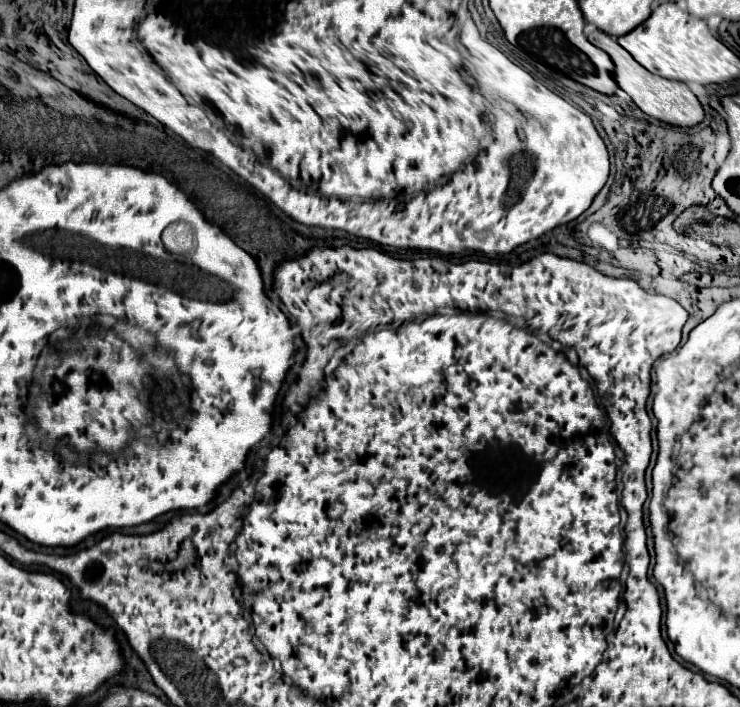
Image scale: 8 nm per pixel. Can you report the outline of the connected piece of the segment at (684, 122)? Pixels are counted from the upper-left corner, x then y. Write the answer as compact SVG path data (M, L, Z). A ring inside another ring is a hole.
M594 30L588 40L602 48L610 58L612 62L616 64L616 72L614 72L614 78L618 82L618 86L634 100L634 104L648 116L660 120L660 122L666 122L666 124L672 124L672 126L682 126L682 128L690 128L690 126L696 126L702 118L704 118L704 110L698 102L698 98L690 92L690 88L682 82L674 82L674 80L668 80L668 78L662 78L662 76L656 76L656 74L650 74L648 70L642 70L642 66L638 66L638 62L634 62L634 58L630 58L630 54L626 54L626 50L622 50L622 46L618 46L614 42L612 36L604 34L602 30Z

